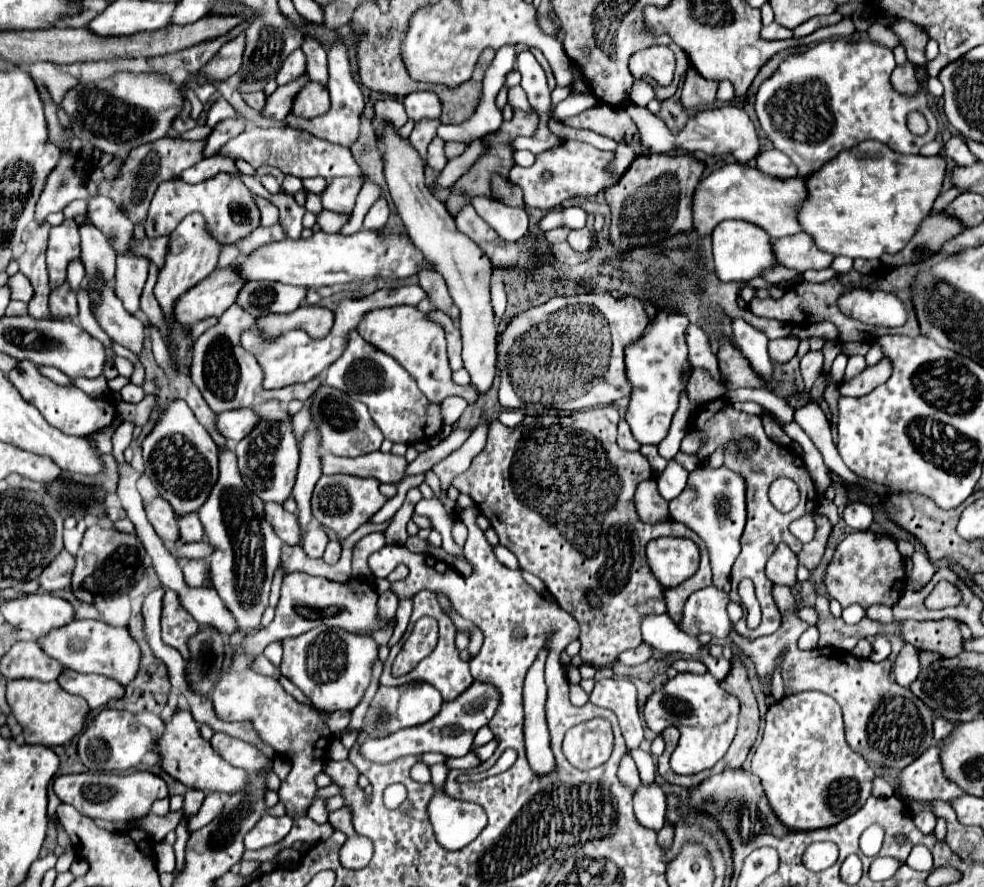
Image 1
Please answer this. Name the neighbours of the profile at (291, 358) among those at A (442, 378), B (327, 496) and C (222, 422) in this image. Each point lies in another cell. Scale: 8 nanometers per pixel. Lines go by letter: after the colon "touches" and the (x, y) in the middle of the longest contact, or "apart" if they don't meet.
A: touches (384, 307)
B: apart
C: apart

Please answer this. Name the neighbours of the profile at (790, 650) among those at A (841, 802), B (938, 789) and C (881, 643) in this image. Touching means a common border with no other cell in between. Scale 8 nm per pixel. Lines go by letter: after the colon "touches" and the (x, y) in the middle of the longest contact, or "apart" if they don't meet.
A: touches (842, 721)
B: touches (917, 757)
C: touches (877, 661)

